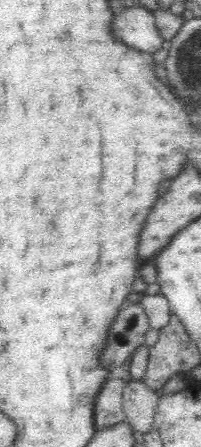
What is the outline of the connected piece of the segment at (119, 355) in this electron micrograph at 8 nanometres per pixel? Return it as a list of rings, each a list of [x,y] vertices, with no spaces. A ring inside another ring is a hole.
[[[124,303],[101,342],[104,348],[98,361],[100,368],[110,375],[132,359],[140,346],[145,345],[145,334],[149,329],[149,316],[141,303]]]

